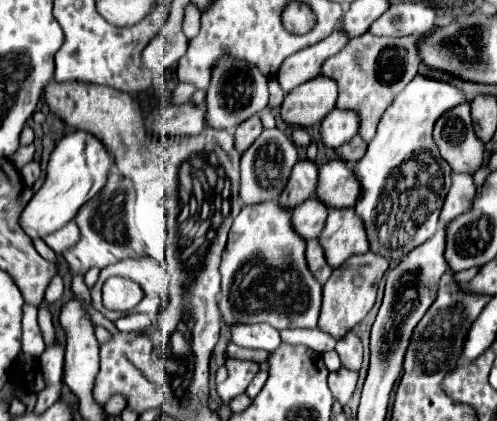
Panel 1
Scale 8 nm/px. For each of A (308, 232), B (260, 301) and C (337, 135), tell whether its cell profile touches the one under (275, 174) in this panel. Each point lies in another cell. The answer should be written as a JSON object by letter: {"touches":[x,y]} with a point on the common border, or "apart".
{"A":"apart","B":{"touches":[260,203]},"C":"apart"}

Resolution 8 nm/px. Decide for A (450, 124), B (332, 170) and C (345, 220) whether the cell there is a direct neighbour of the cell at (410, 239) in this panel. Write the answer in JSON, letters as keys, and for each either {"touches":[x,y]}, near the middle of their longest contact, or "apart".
{"A":{"touches":[434,140]},"B":{"touches":[358,183]},"C":{"touches":[363,226]}}

